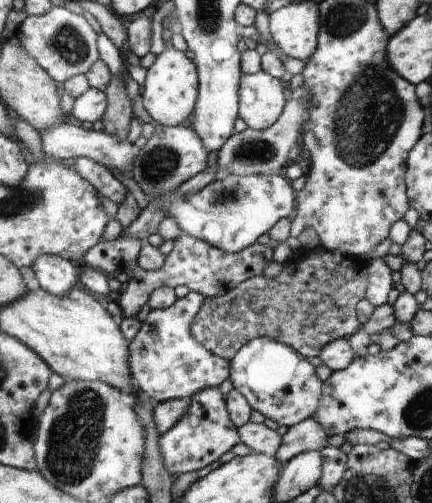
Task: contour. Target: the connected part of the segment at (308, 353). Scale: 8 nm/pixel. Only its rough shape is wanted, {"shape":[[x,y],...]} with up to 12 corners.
{"shape":[[300,248],[276,277],[205,296],[194,339],[306,359],[360,329],[370,260]]}

